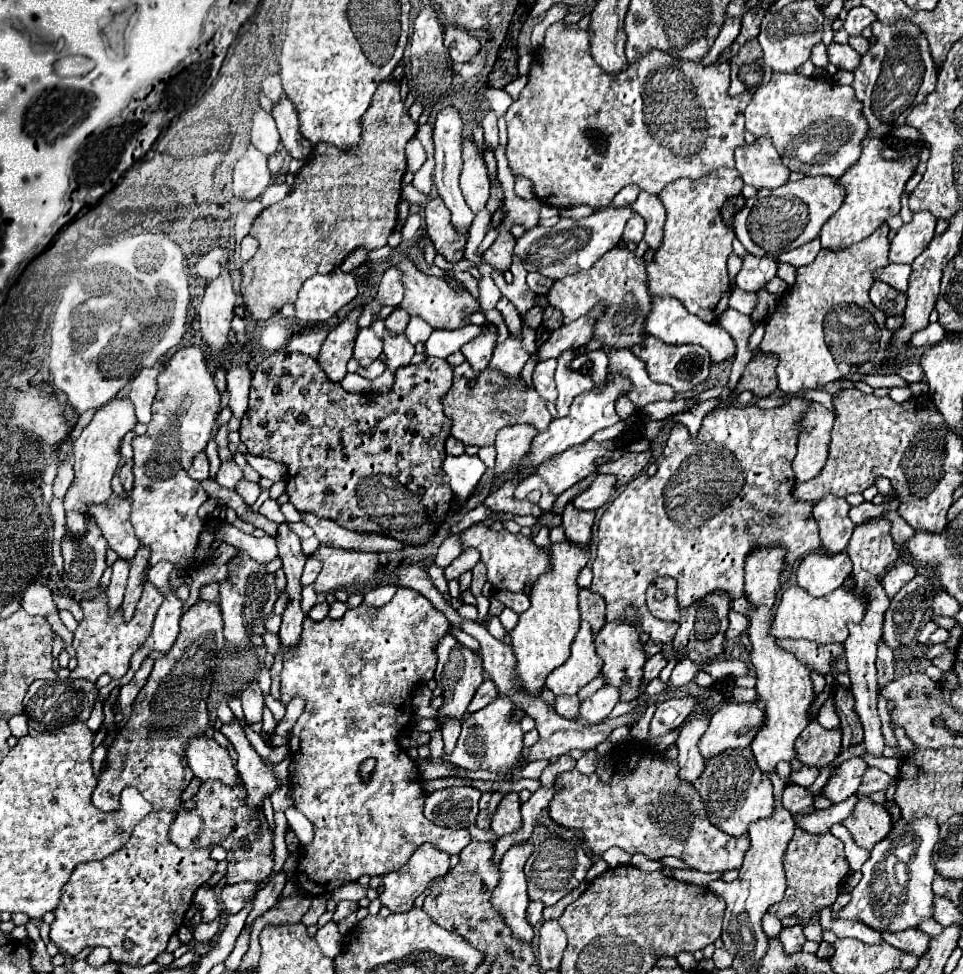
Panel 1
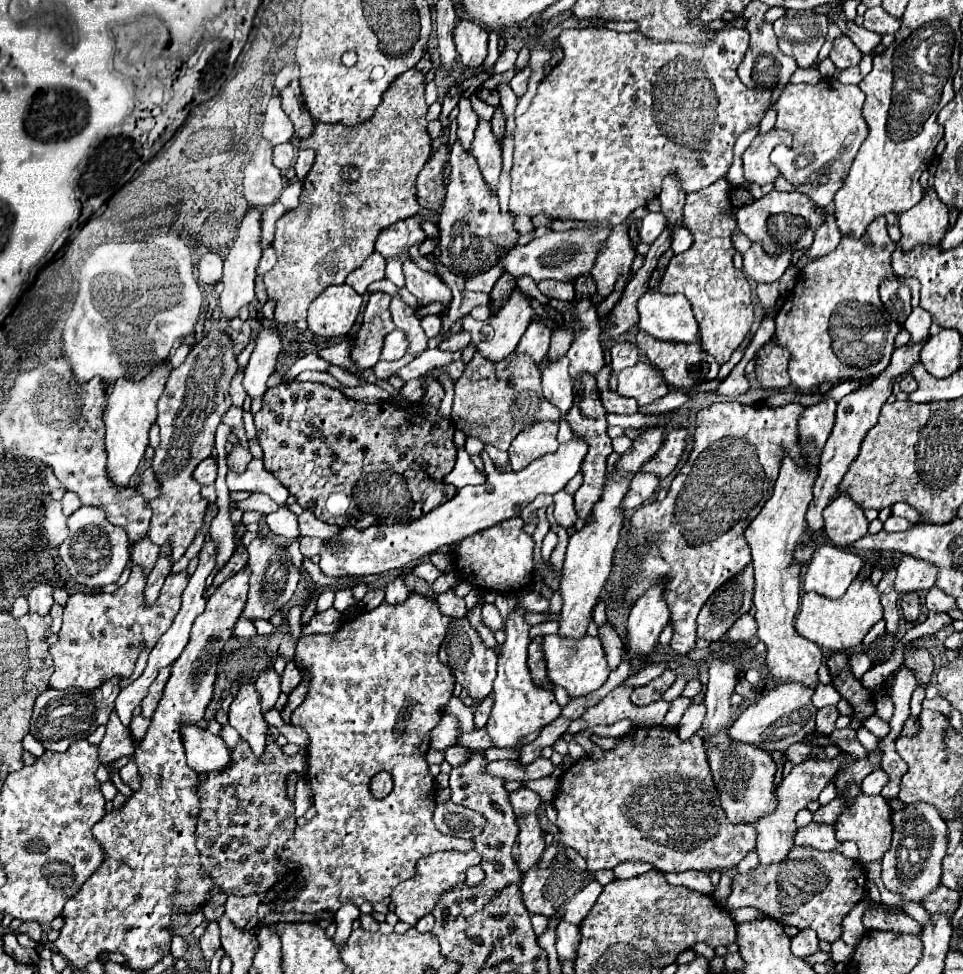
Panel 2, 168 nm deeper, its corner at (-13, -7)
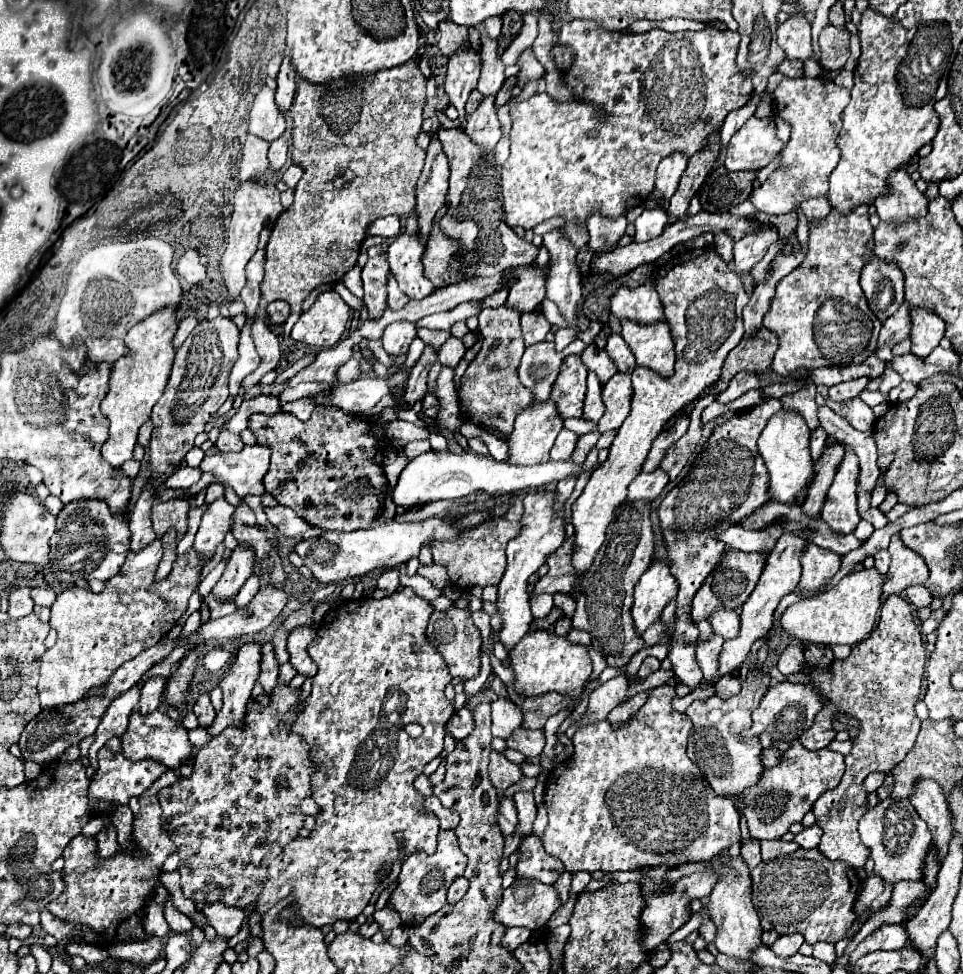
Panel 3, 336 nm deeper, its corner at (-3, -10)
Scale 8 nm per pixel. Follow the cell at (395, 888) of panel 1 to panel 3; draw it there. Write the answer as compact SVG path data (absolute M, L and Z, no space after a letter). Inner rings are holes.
M440 832L438 834L438 848L432 856L418 852L418 854L412 854L410 858L404 860L402 872L398 876L398 884L388 898L388 906L400 914L404 926L416 926L416 924L424 922L430 914L436 914L446 904L448 886L452 884L452 880L456 876L464 874L466 864L468 864L468 858L460 852L456 834L454 832Z

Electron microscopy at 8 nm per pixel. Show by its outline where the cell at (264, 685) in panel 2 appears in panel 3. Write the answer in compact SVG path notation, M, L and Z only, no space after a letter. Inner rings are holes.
M262 650L262 664L260 664L260 676L258 682L264 688L264 694L272 694L278 680L278 662L272 654L272 650Z

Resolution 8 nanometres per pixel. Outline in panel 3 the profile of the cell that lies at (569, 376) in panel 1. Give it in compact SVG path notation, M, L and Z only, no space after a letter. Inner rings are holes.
M552 230L548 234L544 234L544 246L550 252L550 274L546 278L546 298L556 302L556 306L560 308L560 314L564 316L564 320L568 322L566 328L558 328L556 332L556 350L562 352L570 342L576 340L576 336L580 334L580 322L578 322L578 304L582 300L582 284L580 284L580 272L574 264L574 258L578 254L578 250L574 246L570 246L568 238L560 232L560 230Z

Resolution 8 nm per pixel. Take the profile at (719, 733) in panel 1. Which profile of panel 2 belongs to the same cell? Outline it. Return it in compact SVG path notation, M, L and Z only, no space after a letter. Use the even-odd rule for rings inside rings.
M782 683L770 691L762 691L750 707L746 707L736 723L730 727L730 737L742 743L762 747L764 751L786 751L790 745L804 741L804 737L814 731L816 707L812 703L814 689L800 687L800 683Z

